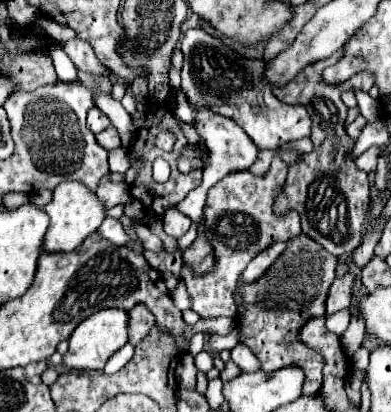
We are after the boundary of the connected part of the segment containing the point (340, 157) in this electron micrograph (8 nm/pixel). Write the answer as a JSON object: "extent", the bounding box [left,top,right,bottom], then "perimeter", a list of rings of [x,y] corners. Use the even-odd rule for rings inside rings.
{"extent":[272,61,374,253],"perimeter":[[[318,61],[302,69],[290,83],[282,87],[272,85],[274,97],[278,97],[282,103],[302,103],[312,115],[310,139],[314,143],[314,149],[306,155],[300,155],[300,159],[294,165],[290,165],[280,195],[284,199],[286,209],[296,209],[300,213],[302,231],[316,243],[320,243],[328,253],[332,253],[332,249],[336,247],[354,251],[362,243],[362,231],[358,229],[364,229],[364,221],[368,215],[370,185],[368,173],[356,169],[356,163],[350,155],[354,149],[354,141],[344,131],[348,107],[342,103],[340,93],[344,89],[368,91],[374,85],[374,81],[370,73],[358,73],[352,79],[344,81],[340,87],[328,87],[322,81],[322,71],[324,61]]]}

